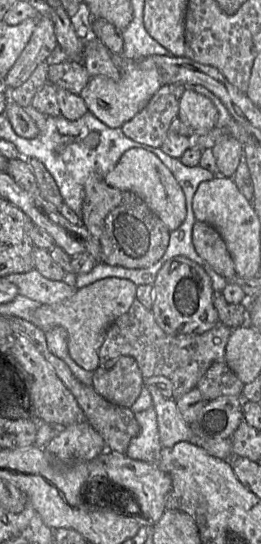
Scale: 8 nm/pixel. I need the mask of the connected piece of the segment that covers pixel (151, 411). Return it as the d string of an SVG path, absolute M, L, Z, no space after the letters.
M153 406L135 414L139 434L134 437L126 450L126 456L133 460L157 463L160 451L160 437L157 415Z

